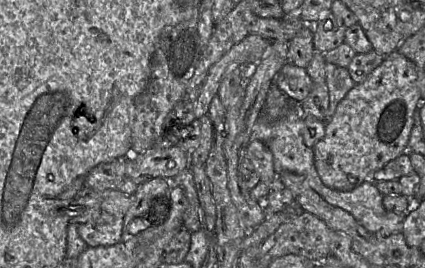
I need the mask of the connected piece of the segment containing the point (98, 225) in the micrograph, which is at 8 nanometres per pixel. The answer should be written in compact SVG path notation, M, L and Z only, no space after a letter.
M102 211L98 217L79 224L78 233L89 247L111 246L122 240L124 217Z

